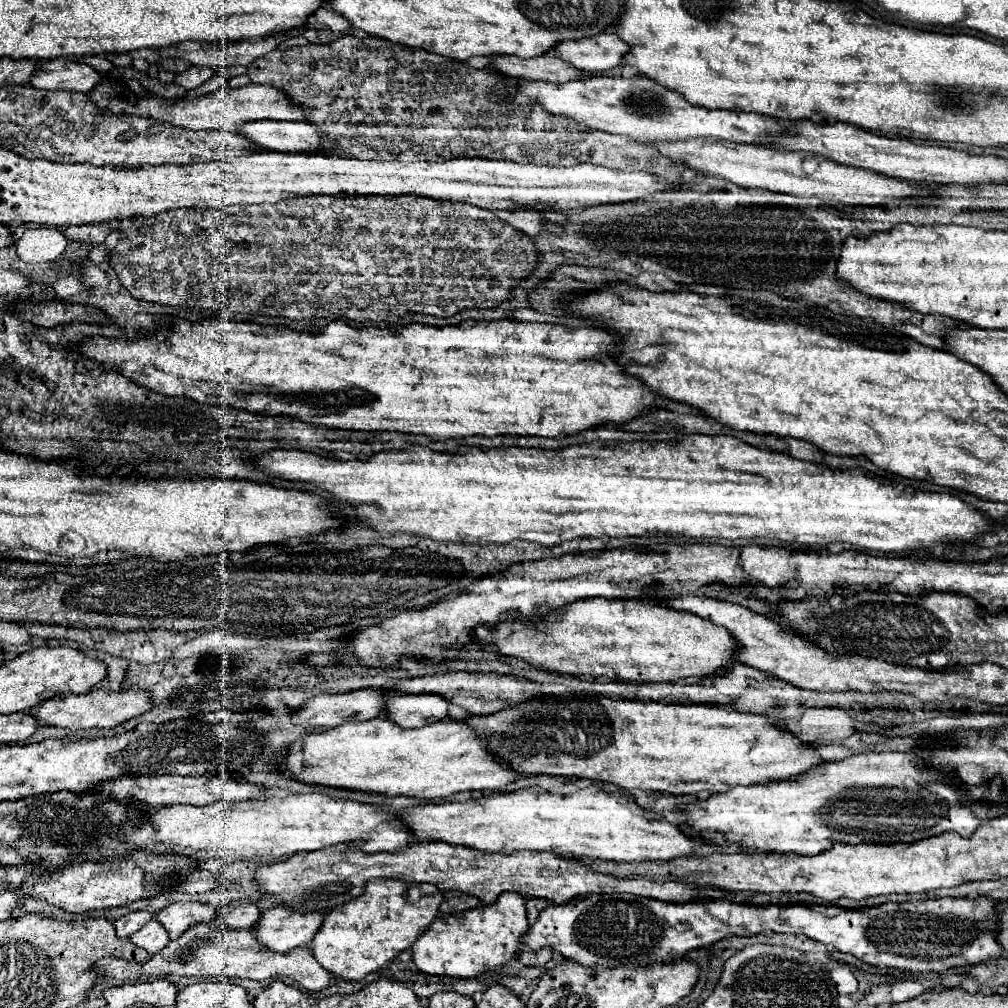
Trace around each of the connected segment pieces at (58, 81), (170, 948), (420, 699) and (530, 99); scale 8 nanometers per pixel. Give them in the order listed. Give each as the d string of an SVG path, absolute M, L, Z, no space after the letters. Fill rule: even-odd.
M71 58L43 60L31 78L31 86L45 90L77 90L91 92L95 84L101 82L101 74L85 62L75 62Z
M195 924L183 936L169 942L163 950L151 956L149 962L129 962L123 958L103 958L95 964L107 978L117 980L137 980L137 978L167 978L167 976L195 976L195 978L215 978L215 976L235 976L249 980L273 980L291 978L299 986L311 992L321 992L335 982L335 976L325 970L313 956L309 948L295 948L291 952L273 952L263 948L257 940L255 928L249 930L223 930L215 924Z
M393 692L387 700L387 714L401 728L421 728L445 720L451 702L439 694L399 694Z
M591 76L591 78L581 78L565 84L519 80L517 90L513 94L513 102L529 108L541 106L551 114L565 114L591 130L625 134L631 140L639 140L639 142L715 136L721 140L755 144L759 140L767 140L769 136L783 132L783 122L775 118L765 118L759 114L737 112L737 110L707 110L703 106L693 106L683 96L643 76L633 76L633 78Z

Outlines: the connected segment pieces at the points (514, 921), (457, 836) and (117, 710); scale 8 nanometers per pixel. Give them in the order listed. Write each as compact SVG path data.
M503 892L497 902L487 904L487 906L479 906L475 910L467 910L461 916L455 916L457 926L453 924L433 924L423 936L419 936L419 940L411 946L411 954L413 954L413 962L415 966L425 972L425 974L435 974L435 976L453 976L453 978L475 978L483 972L487 972L489 968L495 966L503 966L507 964L511 958L517 956L517 950L521 946L521 940L525 936L525 932L529 930L529 922L527 922L527 910L525 910L525 898L519 896L517 892Z
M565 784L557 790L521 788L515 792L493 794L467 802L441 802L417 806L413 810L401 812L403 822L415 832L417 840L443 840L449 844L463 844L471 848L479 848L483 852L501 852L513 854L519 850L547 850L573 858L603 858L615 862L643 862L643 860L675 860L695 856L695 840L683 834L677 826L667 820L657 820L651 810L641 808L631 794L623 792L605 792L599 786L575 788L573 784Z
M91 690L87 694L63 694L55 696L43 704L37 704L31 708L31 714L43 724L51 726L63 726L63 728L113 728L123 724L129 718L141 716L143 712L151 710L153 706L153 696L151 692L139 692L139 690L121 690L121 692L111 692L111 690Z

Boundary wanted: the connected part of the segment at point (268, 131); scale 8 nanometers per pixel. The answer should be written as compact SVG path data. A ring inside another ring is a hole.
M257 120L239 128L249 140L275 152L319 152L327 136L311 122Z

